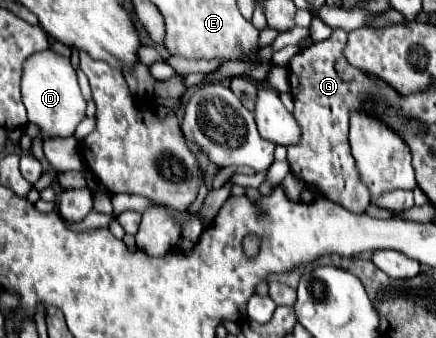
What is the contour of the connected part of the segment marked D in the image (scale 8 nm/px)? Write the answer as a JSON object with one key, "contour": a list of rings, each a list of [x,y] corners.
{"contour":[[[52,49],[42,51],[42,53],[34,53],[24,63],[22,101],[28,111],[28,123],[36,125],[44,139],[72,137],[78,123],[86,117],[86,101],[80,93],[76,71],[70,65],[70,59],[54,53]]]}

